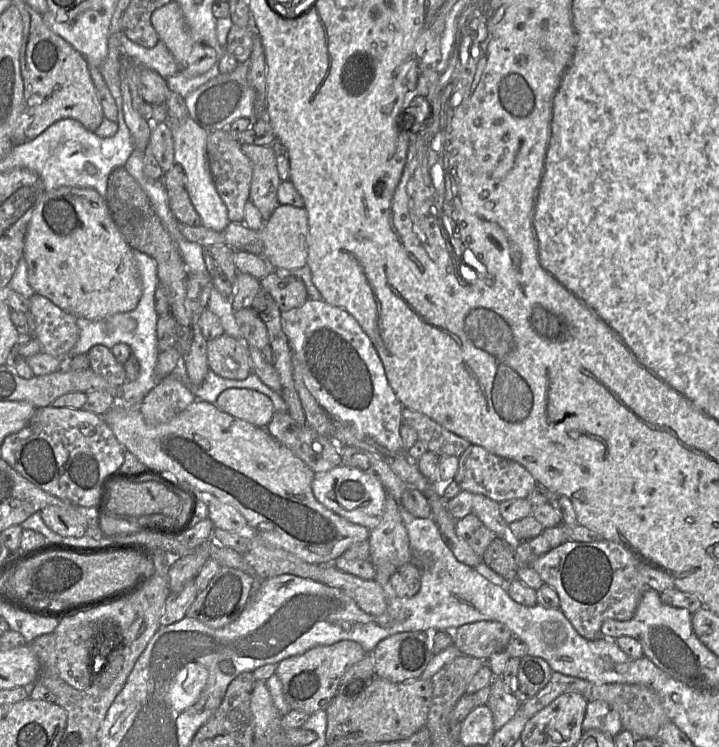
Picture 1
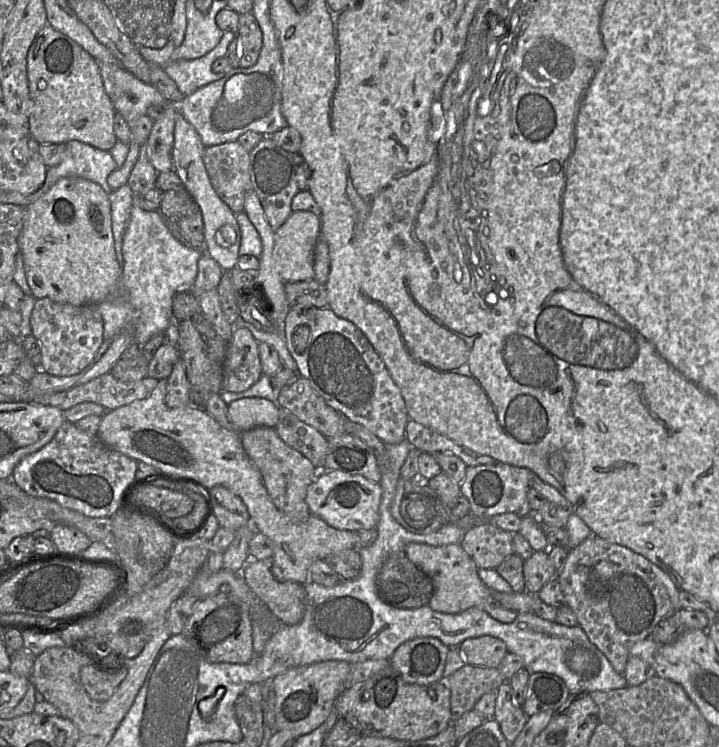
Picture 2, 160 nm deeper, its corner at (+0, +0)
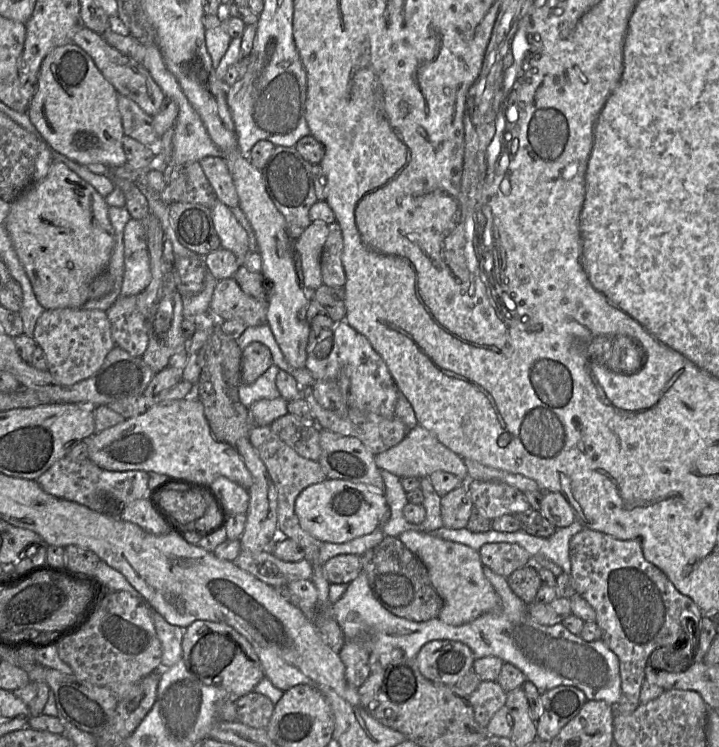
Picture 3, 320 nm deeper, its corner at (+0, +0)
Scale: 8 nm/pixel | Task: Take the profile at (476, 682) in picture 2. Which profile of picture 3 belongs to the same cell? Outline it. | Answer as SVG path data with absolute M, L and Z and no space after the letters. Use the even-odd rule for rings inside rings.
M481 681L468 697L476 722L486 728L495 713L505 706L507 693L497 681Z

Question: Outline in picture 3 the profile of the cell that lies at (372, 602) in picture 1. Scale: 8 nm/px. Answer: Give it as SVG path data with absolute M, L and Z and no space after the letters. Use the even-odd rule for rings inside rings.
M242 550L233 563L240 569L250 573L261 582L273 588L286 587L290 582L296 580L312 580L313 576L313 567L307 559L303 559L298 562L285 562L278 559L268 551L253 553Z

